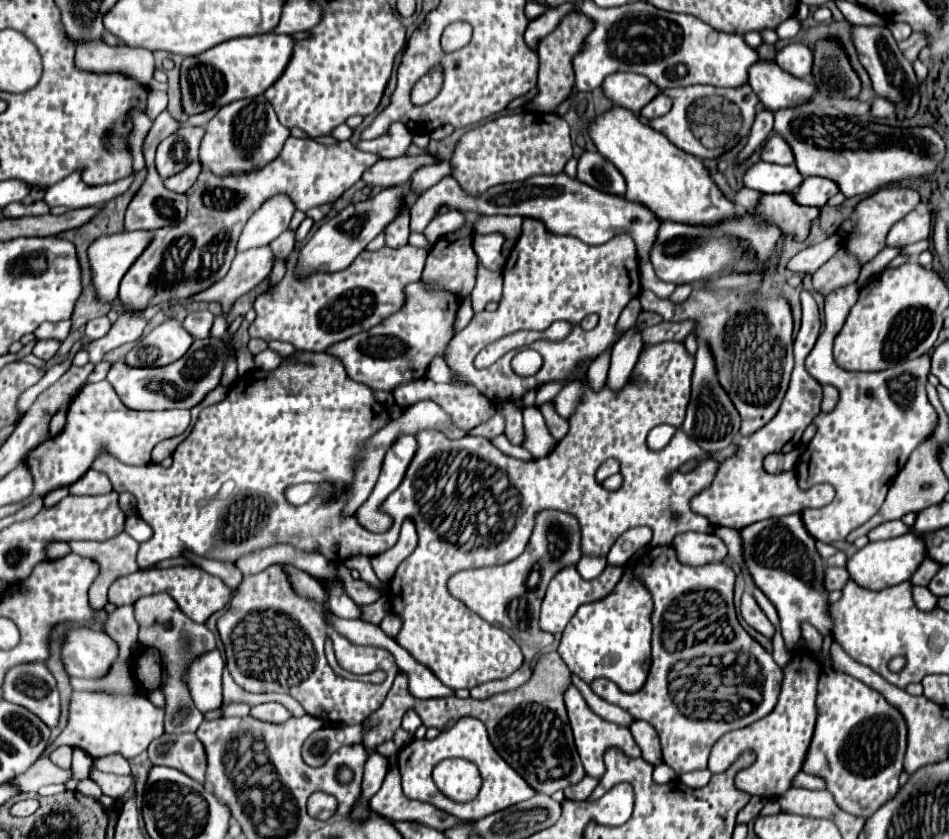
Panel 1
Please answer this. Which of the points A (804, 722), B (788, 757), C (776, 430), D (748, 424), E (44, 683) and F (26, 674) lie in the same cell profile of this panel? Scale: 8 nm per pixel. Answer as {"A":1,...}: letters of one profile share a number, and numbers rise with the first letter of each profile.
{"A":1,"B":1,"C":2,"D":3,"E":4,"F":4}

